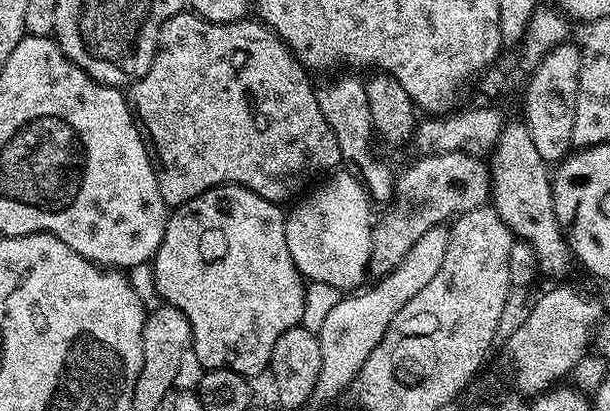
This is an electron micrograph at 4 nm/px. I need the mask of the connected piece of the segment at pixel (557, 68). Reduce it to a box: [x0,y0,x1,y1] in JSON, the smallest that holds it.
[521,43,582,163]

